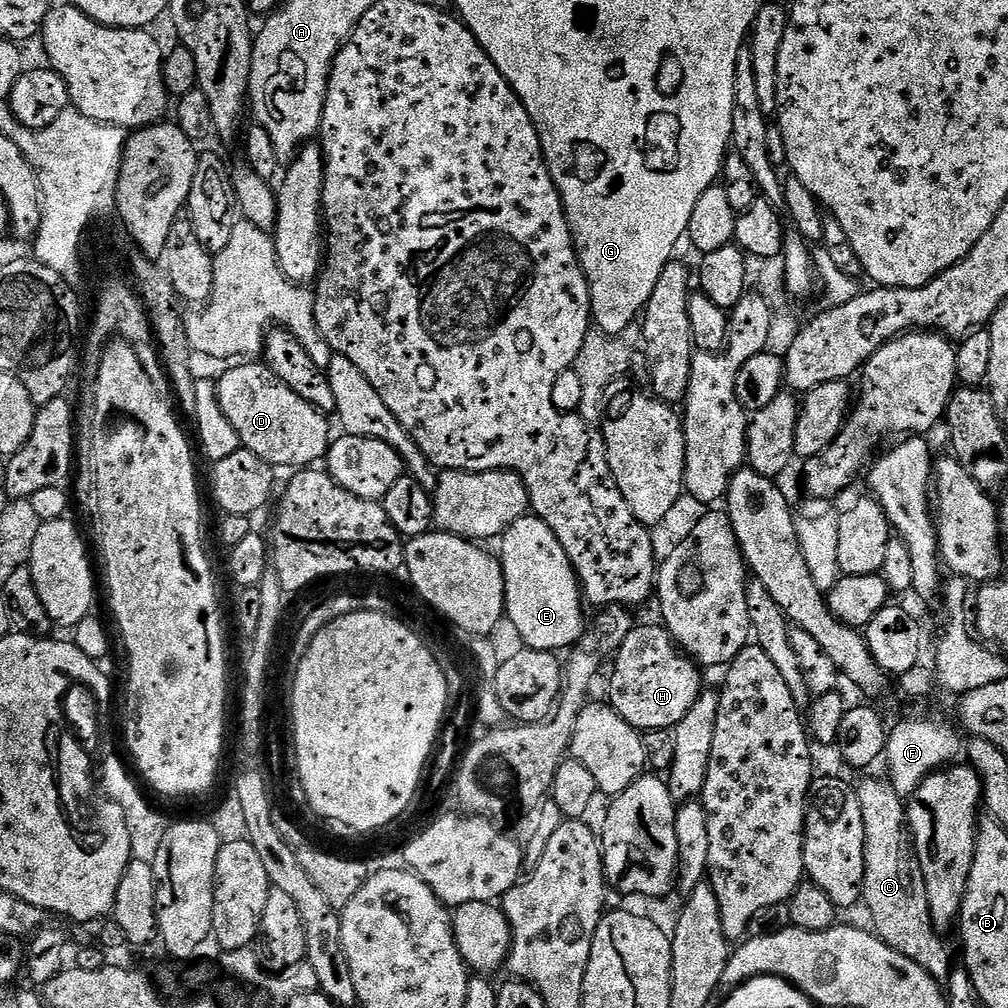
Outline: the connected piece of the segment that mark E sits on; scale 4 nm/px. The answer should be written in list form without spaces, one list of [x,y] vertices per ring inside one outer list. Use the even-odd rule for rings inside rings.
[[[525,514],[523,516],[520,516],[518,519],[516,519],[515,522],[513,522],[513,524],[511,524],[511,526],[509,526],[507,530],[505,530],[502,539],[499,541],[499,544],[500,544],[500,552],[498,551],[498,559],[500,563],[504,565],[504,606],[506,609],[506,620],[507,623],[509,622],[512,623],[513,630],[516,631],[518,635],[520,635],[521,641],[519,643],[523,645],[523,647],[525,648],[533,648],[534,650],[546,650],[547,652],[556,652],[557,650],[561,650],[560,648],[569,647],[568,649],[571,649],[573,646],[576,646],[576,645],[571,646],[571,644],[578,643],[580,640],[580,635],[582,635],[584,632],[584,608],[586,609],[586,604],[585,601],[582,599],[582,589],[580,587],[580,580],[576,576],[576,571],[574,570],[574,566],[570,561],[568,561],[568,555],[566,554],[566,550],[562,550],[562,542],[558,542],[558,538],[554,534],[554,530],[550,530],[550,526],[546,526],[546,522],[540,519],[539,516],[535,514]]]

